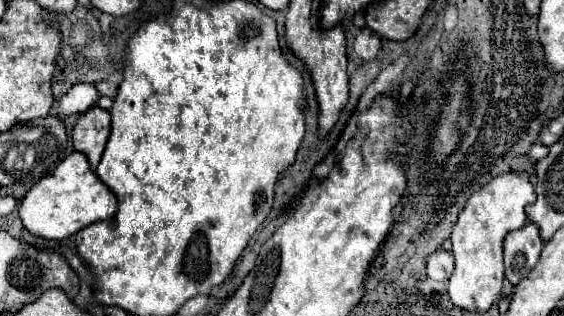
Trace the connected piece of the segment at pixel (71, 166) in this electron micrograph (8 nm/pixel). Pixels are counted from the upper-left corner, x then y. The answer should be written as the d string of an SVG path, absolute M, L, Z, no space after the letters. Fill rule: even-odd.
M74 151L50 175L42 177L26 193L18 213L24 227L32 235L44 237L48 241L62 241L96 221L114 217L116 209L118 209L116 195L96 177L96 173L90 169L86 155Z

